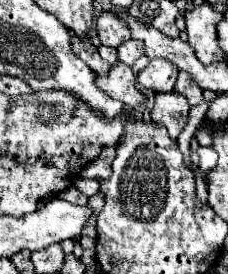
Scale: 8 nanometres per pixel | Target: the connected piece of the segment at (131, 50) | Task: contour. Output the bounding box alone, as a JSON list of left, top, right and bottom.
[116,40,144,66]

